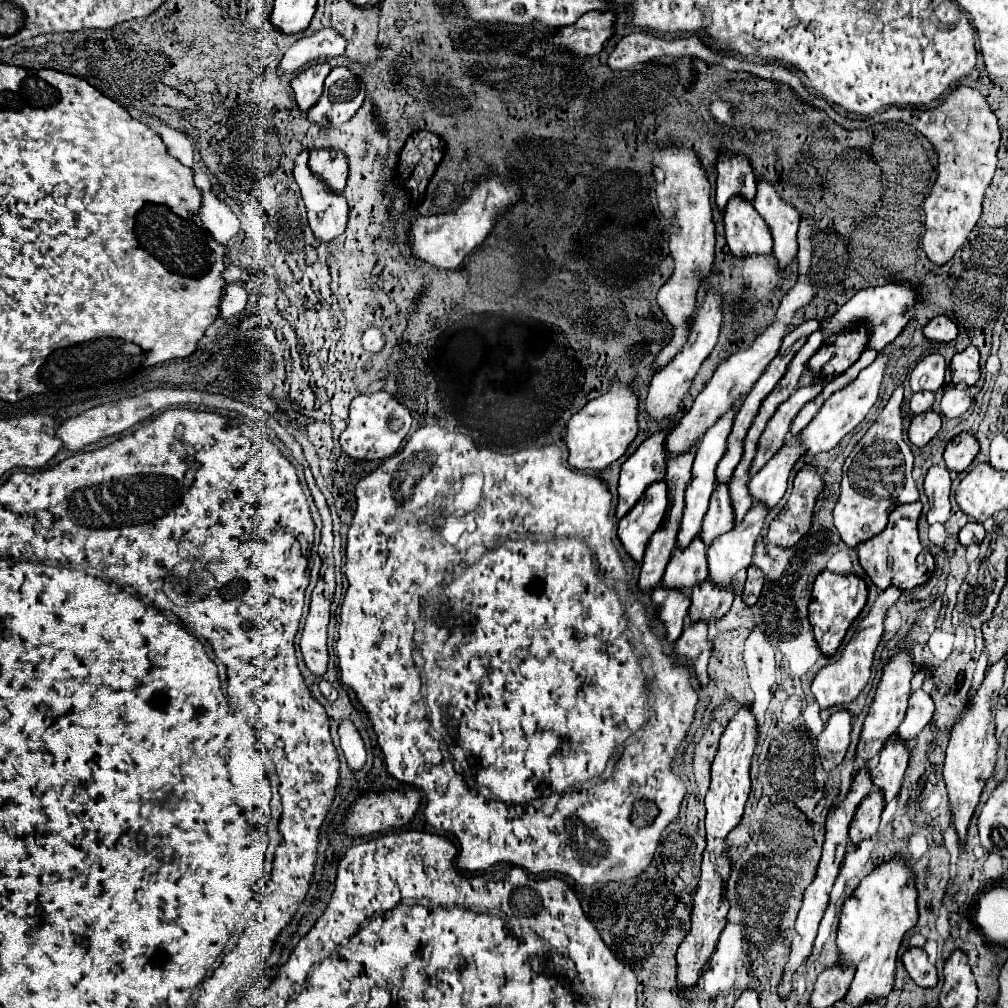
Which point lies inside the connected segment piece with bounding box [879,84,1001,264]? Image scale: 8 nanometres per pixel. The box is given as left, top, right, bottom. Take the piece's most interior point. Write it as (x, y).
(964, 124)

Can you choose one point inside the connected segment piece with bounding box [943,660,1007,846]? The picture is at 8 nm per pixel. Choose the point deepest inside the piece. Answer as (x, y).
(972, 752)

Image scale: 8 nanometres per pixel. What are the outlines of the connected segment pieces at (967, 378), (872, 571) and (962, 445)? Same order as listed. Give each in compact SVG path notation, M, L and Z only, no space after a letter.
M967 346L963 352L953 356L949 370L953 384L965 382L967 386L973 386L979 380L979 350L975 346Z
M921 502L897 506L889 516L889 524L885 532L857 546L859 564L879 590L885 590L889 586L897 586L899 590L913 590L931 578L935 570L935 562L933 556L919 542L919 534L917 534L919 514L921 514Z
M963 432L959 436L955 436L947 448L945 448L945 454L943 454L943 460L945 460L945 466L953 472L963 472L965 468L969 468L969 464L973 462L973 458L977 456L979 452L979 444L977 440L969 434L969 432Z

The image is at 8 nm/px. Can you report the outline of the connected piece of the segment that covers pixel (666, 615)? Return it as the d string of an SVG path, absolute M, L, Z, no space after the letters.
M659 584L657 588L653 588L651 598L657 604L661 620L667 628L667 640L675 642L683 632L685 616L691 606L689 596L685 596L685 592L669 592L669 588L661 588Z

